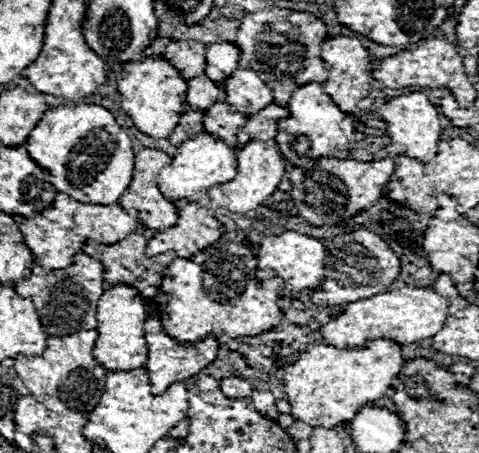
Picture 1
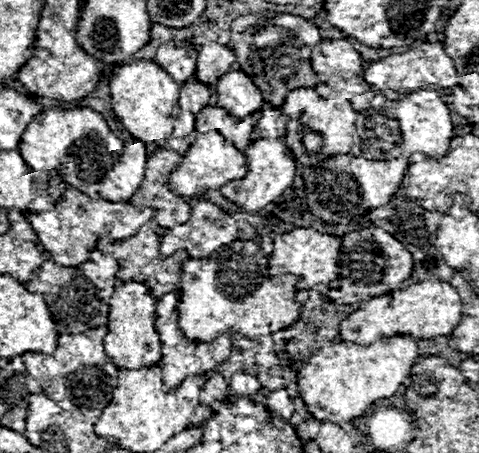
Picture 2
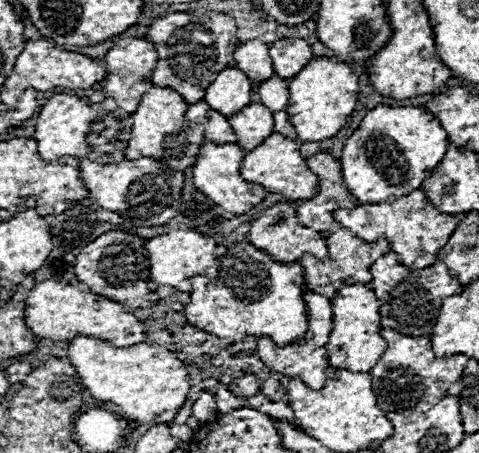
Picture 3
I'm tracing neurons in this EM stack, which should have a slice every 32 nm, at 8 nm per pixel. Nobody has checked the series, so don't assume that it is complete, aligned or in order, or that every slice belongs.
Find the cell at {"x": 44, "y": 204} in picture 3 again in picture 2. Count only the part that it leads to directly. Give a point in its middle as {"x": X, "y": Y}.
{"x": 472, "y": 167}

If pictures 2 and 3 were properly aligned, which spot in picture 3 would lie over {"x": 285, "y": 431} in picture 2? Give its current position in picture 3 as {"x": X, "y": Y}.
{"x": 203, "y": 434}

